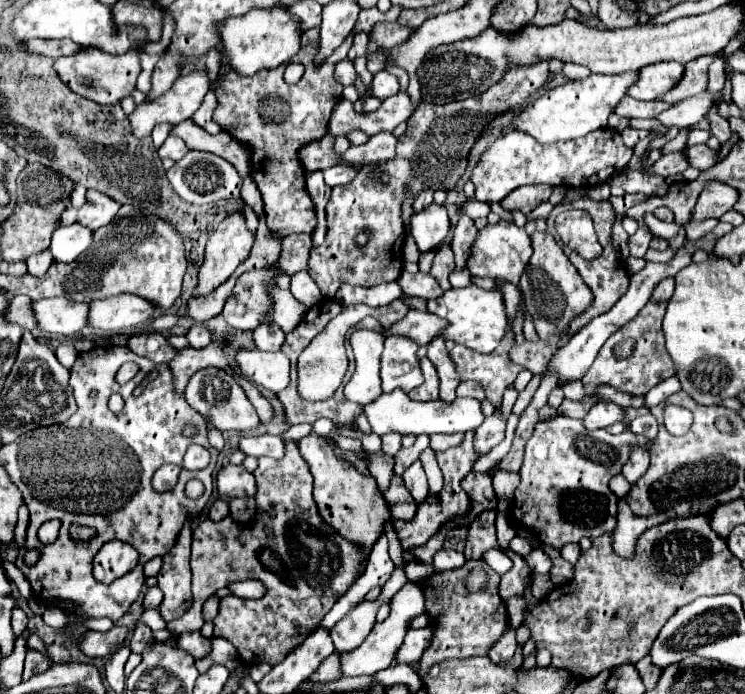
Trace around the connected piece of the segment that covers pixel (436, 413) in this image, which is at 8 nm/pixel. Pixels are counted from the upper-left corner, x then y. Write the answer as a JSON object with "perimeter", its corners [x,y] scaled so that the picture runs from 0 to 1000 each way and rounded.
{"perimeter":[[[529,562],[526,568],[513,568],[505,579],[489,588],[489,597],[499,614],[499,622],[515,628],[518,622],[537,622],[537,625],[607,625],[607,622],[628,622],[639,620],[650,608],[650,597],[644,591],[644,579],[639,573],[612,573],[609,579],[593,576],[574,576],[574,579],[556,579],[540,562]]]}

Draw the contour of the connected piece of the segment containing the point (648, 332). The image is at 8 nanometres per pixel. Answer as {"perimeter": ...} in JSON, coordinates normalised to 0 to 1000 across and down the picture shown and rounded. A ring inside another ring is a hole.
{"perimeter":[[[870,435],[864,441],[864,447],[859,447],[859,452],[848,464],[843,464],[843,470],[838,470],[838,476],[830,476],[827,481],[821,481],[821,487],[816,487],[816,493],[805,501],[805,510],[800,513],[800,522],[792,527],[792,533],[781,545],[787,568],[795,568],[808,553],[821,556],[832,565],[867,568],[881,550],[886,550],[886,548],[905,539],[905,522],[902,522],[899,510],[891,501],[891,481],[889,481],[891,450],[894,450],[894,435]],[[840,487],[848,487],[854,493],[851,507],[840,519],[827,519],[824,499],[830,493],[840,490]],[[851,550],[854,550],[854,556],[851,556]]]}

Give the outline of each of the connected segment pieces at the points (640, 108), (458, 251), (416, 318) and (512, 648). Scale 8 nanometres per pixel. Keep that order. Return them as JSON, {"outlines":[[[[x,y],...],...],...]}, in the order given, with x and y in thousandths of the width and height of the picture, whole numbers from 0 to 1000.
{"outlines":[[[[846,138],[835,141],[824,161],[830,167],[840,167],[840,170],[878,170],[881,164],[886,164],[886,159],[894,159],[899,150],[894,147],[883,147],[883,144],[875,144],[875,147],[862,147],[862,144],[851,144]]],[[[620,311],[612,324],[605,349],[612,389],[620,389],[626,382],[630,360],[636,350],[640,333],[635,317],[628,311]]],[[[550,447],[537,464],[526,467],[523,473],[513,476],[513,484],[545,484],[553,493],[558,493],[561,499],[574,499],[574,493],[591,481],[591,476],[596,473],[593,458],[585,458],[577,450],[564,452],[561,447]]],[[[682,905],[677,911],[677,919],[671,919],[671,925],[666,925],[666,934],[658,937],[655,948],[663,954],[663,957],[677,957],[682,951],[687,951],[690,939],[693,939],[693,919],[690,919],[690,905]]]]}

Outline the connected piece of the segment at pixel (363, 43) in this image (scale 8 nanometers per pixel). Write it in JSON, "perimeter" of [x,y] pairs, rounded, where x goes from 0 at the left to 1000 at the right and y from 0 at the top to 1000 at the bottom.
{"perimeter":[[[481,46],[481,49],[475,52],[475,63],[472,63],[470,75],[467,75],[467,84],[475,86],[478,81],[491,78],[491,66],[494,66],[494,52],[491,52],[489,46]]]}

